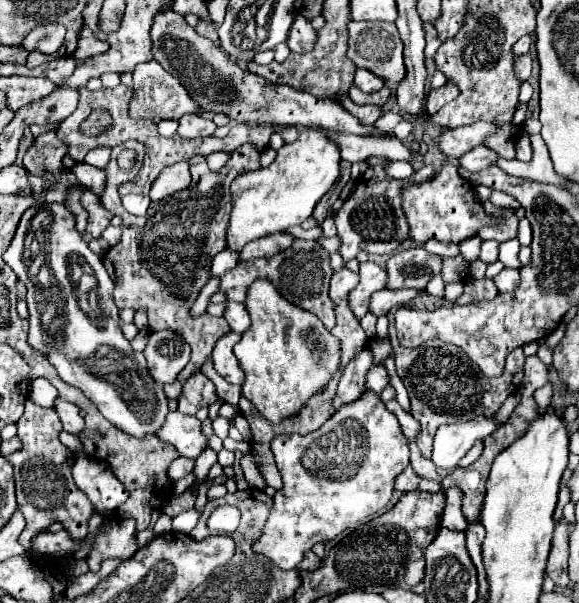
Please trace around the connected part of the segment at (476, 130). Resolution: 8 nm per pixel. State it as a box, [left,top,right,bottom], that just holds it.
[441,122,499,158]

